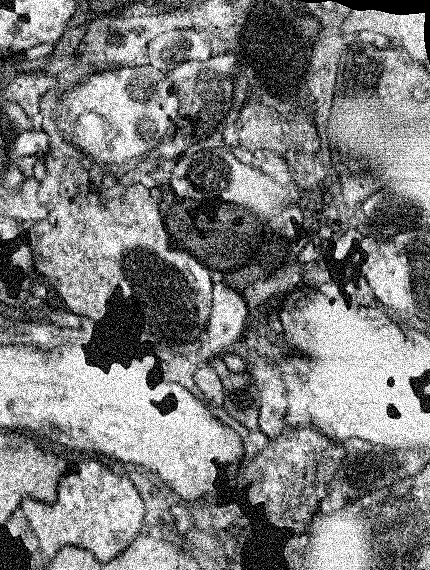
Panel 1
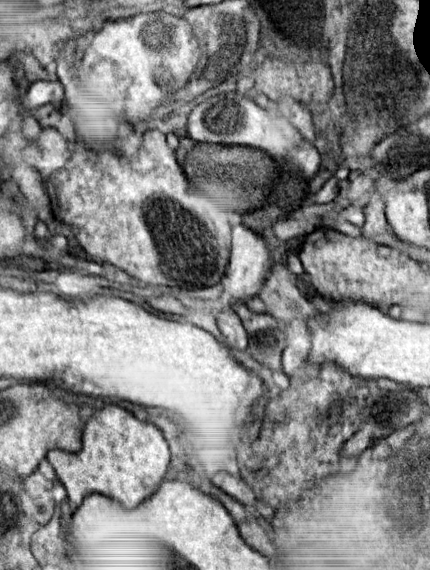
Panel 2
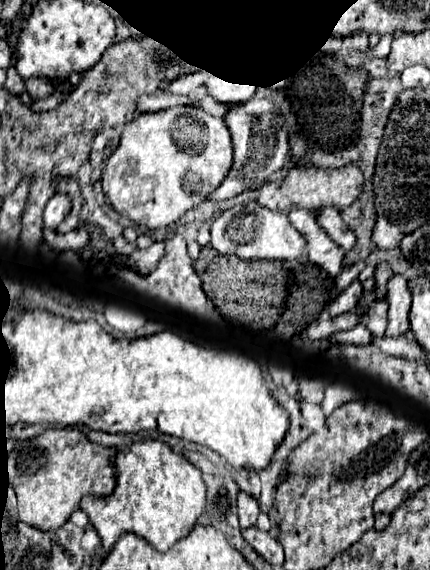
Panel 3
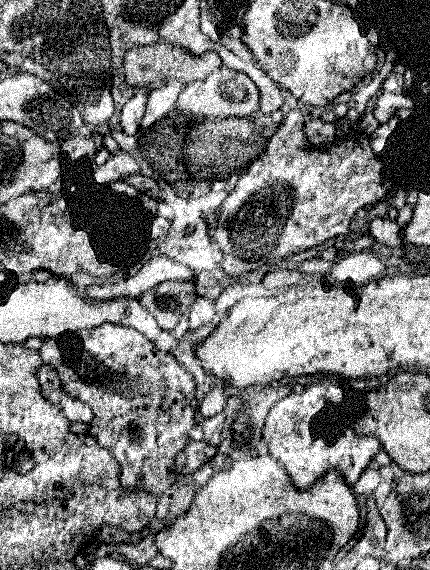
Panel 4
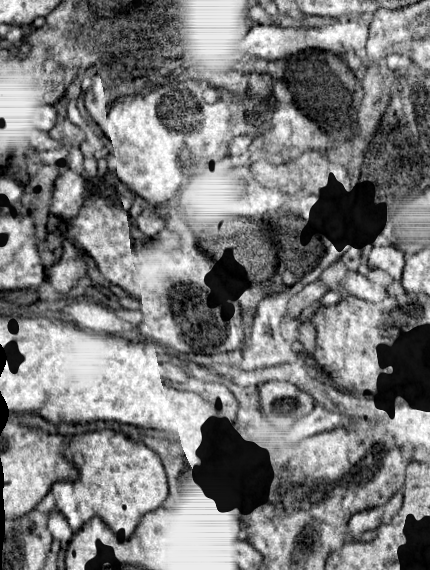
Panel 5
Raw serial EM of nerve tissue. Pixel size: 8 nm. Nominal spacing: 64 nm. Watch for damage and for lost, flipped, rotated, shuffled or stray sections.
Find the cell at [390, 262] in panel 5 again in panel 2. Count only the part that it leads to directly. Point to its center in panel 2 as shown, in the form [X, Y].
[375, 224]

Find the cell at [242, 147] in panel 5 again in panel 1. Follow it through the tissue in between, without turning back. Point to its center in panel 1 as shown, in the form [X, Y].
[207, 89]

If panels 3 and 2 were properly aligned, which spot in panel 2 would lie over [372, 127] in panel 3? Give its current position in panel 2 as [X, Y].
[341, 33]

